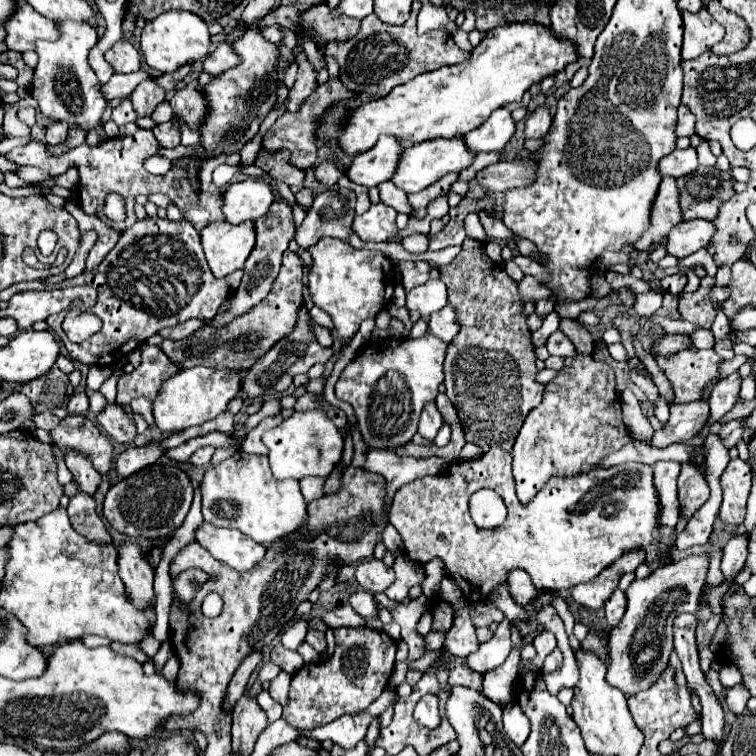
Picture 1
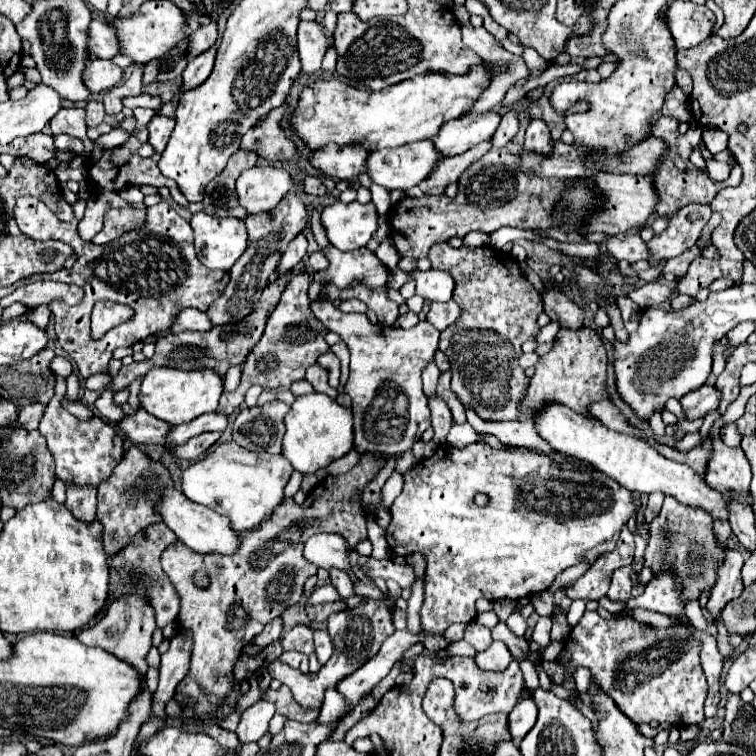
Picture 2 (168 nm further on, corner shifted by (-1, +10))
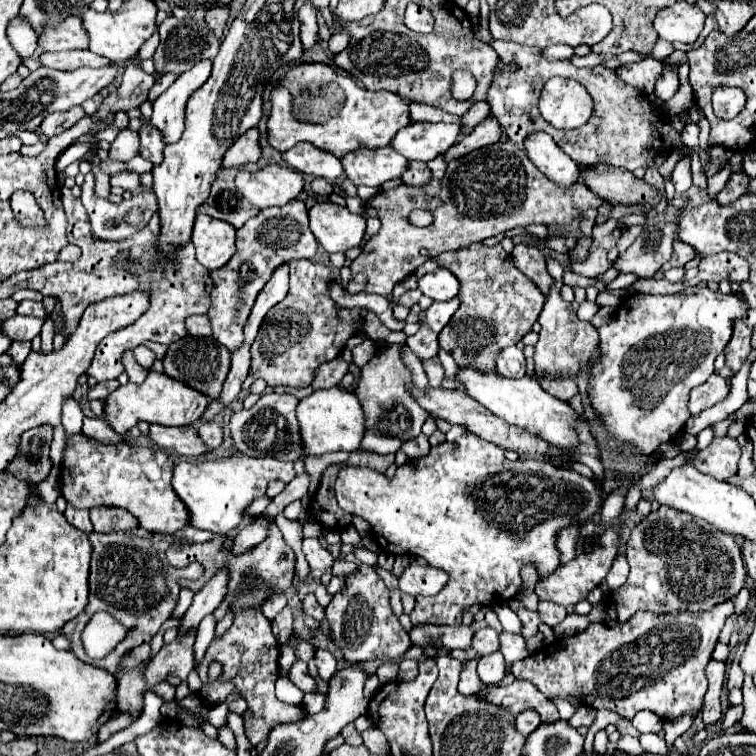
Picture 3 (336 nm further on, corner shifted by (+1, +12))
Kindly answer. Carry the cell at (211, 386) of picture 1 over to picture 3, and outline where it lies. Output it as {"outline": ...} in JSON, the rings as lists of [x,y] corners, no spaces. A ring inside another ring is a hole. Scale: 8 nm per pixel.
{"outline":[[[148,370],[148,376],[142,384],[128,382],[126,386],[120,386],[116,392],[112,392],[106,398],[104,414],[108,416],[108,422],[114,432],[126,434],[126,430],[132,428],[138,420],[146,420],[150,424],[162,424],[162,426],[188,426],[202,416],[208,402],[210,402],[208,396],[196,392],[194,388],[188,388],[186,384],[180,384],[180,380],[172,380],[164,372]]]}

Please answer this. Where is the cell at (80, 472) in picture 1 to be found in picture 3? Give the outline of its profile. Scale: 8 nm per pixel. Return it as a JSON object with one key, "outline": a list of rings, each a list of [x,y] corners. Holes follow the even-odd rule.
{"outline":[[[68,504],[68,508],[66,508],[66,520],[72,524],[72,526],[76,526],[78,530],[84,530],[84,532],[92,532],[92,522],[90,522],[90,518],[88,518],[88,510],[86,508],[72,508],[72,504]]]}

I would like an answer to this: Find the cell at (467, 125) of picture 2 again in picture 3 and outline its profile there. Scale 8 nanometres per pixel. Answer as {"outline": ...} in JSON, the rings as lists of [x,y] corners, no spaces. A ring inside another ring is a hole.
{"outline":[[[414,122],[408,128],[402,128],[390,146],[408,160],[430,162],[456,144],[460,130],[458,124]]]}

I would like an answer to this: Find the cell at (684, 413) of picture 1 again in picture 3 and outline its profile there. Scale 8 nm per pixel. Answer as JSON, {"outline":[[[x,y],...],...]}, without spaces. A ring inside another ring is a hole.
{"outline":[[[712,374],[704,384],[696,386],[692,392],[690,392],[690,400],[688,400],[688,410],[690,414],[698,414],[700,410],[704,408],[710,408],[714,406],[716,402],[724,400],[726,394],[730,390],[730,384],[726,378],[718,376],[718,374]]]}

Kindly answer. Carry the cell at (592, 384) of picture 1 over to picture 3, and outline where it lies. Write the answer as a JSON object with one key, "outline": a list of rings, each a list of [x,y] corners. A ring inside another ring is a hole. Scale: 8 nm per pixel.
{"outline":[[[548,260],[548,272],[550,276],[556,280],[550,288],[550,294],[546,298],[546,304],[540,312],[540,340],[534,346],[534,364],[536,364],[536,378],[544,380],[544,374],[550,374],[552,380],[560,380],[560,378],[578,378],[578,374],[582,372],[582,368],[590,368],[594,364],[594,360],[600,356],[600,338],[596,328],[590,322],[582,322],[578,320],[578,316],[574,316],[574,310],[568,302],[564,302],[560,298],[560,288],[562,288],[562,266],[556,260]]]}

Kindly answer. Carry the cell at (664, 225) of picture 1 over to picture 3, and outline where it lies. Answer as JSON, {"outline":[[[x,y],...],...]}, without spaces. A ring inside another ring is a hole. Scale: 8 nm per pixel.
{"outline":[[[498,142],[448,162],[444,180],[432,178],[432,182],[426,186],[402,184],[392,190],[382,190],[378,196],[364,204],[364,214],[378,216],[382,226],[378,234],[368,238],[364,252],[350,264],[352,276],[360,272],[366,274],[368,282],[364,292],[388,298],[392,294],[392,286],[398,284],[404,276],[412,274],[424,262],[424,258],[420,256],[422,248],[428,248],[430,256],[436,256],[446,250],[470,246],[516,226],[564,226],[568,222],[580,220],[580,216],[584,216],[588,208],[614,208],[606,200],[600,200],[600,196],[596,196],[584,182],[562,188],[558,184],[552,184],[552,180],[548,180],[542,172],[536,174],[536,170],[538,168],[530,162],[522,144]],[[442,188],[446,192],[442,192]],[[384,208],[390,210],[386,218]],[[418,208],[434,214],[434,222],[430,226],[418,228],[410,224],[408,214]]]}

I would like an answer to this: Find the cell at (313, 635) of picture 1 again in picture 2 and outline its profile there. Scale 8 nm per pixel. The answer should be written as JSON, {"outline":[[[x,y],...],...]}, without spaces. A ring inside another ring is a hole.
{"outline":[[[316,630],[316,632],[314,632],[314,644],[316,644],[316,658],[318,658],[318,662],[320,662],[320,664],[326,664],[328,658],[332,656],[332,650],[334,650],[328,632]]]}

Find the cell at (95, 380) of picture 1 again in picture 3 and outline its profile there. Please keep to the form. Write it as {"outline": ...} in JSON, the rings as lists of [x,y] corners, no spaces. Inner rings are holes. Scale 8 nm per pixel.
{"outline":[[[140,346],[140,348],[136,348],[134,352],[136,352],[136,362],[138,362],[142,368],[150,370],[150,368],[152,368],[152,362],[156,360],[156,354],[154,354],[150,348],[146,348],[146,346]]]}

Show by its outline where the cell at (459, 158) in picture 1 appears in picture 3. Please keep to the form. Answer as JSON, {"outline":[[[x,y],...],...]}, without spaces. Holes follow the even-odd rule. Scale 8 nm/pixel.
{"outline":[[[358,148],[354,152],[348,152],[342,156],[344,172],[356,186],[376,186],[380,188],[388,180],[402,178],[402,174],[408,168],[408,160],[400,156],[394,148]]]}

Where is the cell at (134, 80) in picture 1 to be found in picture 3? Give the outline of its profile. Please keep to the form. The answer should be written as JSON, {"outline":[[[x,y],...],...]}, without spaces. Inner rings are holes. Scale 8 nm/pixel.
{"outline":[[[68,50],[68,52],[44,52],[40,56],[42,64],[48,68],[56,68],[56,70],[66,70],[72,72],[76,68],[82,66],[90,66],[90,68],[102,68],[112,64],[110,60],[104,60],[104,56],[96,56],[94,52],[88,50]]]}

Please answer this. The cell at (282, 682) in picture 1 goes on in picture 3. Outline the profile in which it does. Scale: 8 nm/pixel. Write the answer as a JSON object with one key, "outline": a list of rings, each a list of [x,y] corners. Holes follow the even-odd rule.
{"outline":[[[252,608],[252,610],[244,610],[234,616],[234,624],[228,628],[228,632],[224,636],[216,638],[210,644],[206,658],[202,660],[200,670],[198,670],[200,680],[202,680],[200,698],[208,706],[216,706],[216,704],[224,702],[232,690],[240,690],[240,694],[248,702],[248,708],[254,712],[254,718],[244,724],[246,736],[252,744],[260,744],[266,739],[271,728],[280,722],[296,722],[308,715],[300,704],[286,704],[286,702],[278,700],[274,694],[274,682],[278,678],[278,654],[280,654],[278,640],[272,634],[270,620],[260,612],[260,608]],[[212,660],[218,660],[222,664],[224,672],[218,682],[208,684],[206,670],[208,670],[208,662],[212,662]]]}

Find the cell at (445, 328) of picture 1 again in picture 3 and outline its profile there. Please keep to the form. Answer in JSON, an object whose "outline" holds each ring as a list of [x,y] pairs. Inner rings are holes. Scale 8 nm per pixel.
{"outline":[[[452,298],[450,302],[432,302],[432,306],[424,312],[424,320],[434,332],[440,332],[450,322],[458,306],[460,306],[458,298]]]}

